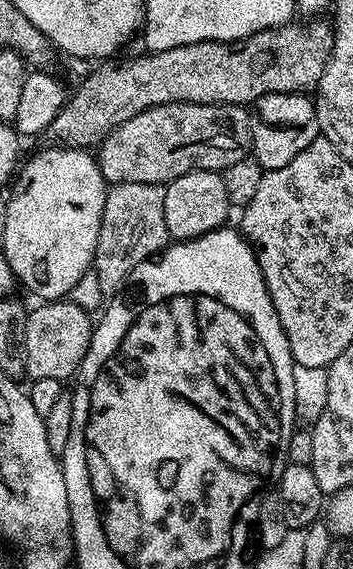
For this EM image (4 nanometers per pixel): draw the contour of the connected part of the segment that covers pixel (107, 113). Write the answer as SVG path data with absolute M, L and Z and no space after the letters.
M306 20L303 21L306 22L303 26L294 26L295 24L273 26L235 42L197 42L184 44L178 48L168 48L164 52L142 52L139 58L134 58L131 62L122 62L119 66L95 65L98 67L67 97L56 120L48 124L44 132L45 137L50 137L54 141L51 143L61 144L66 148L94 148L115 126L124 124L124 120L132 120L132 116L136 116L142 110L160 104L227 102L246 106L253 104L260 96L272 92L301 94L313 91L334 47L334 31L331 23L318 21L322 20Z

